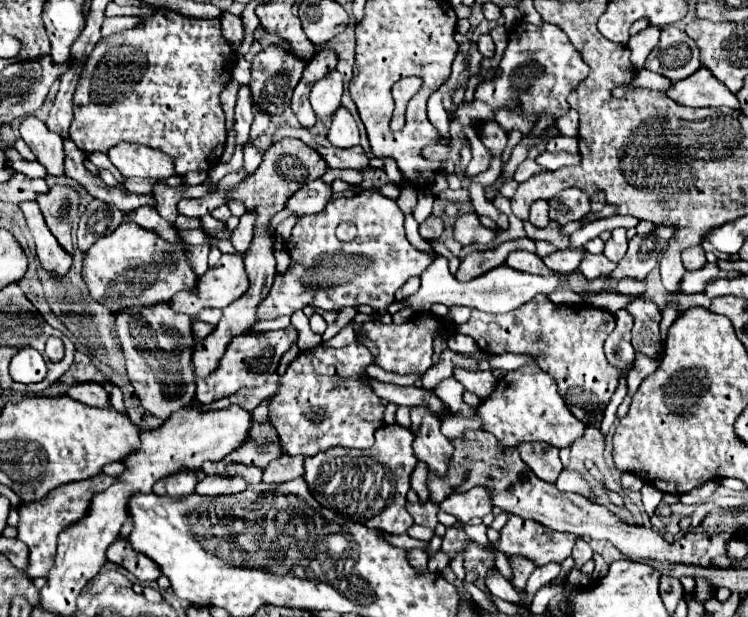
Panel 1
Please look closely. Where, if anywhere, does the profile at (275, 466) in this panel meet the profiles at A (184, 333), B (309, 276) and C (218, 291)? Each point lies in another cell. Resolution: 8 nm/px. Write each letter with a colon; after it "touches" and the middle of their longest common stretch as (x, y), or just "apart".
A: apart
B: apart
C: apart

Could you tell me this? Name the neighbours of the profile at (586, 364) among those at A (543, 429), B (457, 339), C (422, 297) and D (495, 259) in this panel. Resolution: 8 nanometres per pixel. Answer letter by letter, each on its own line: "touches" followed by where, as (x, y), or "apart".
A: touches (561, 395)
B: touches (469, 336)
C: touches (512, 310)
D: apart

